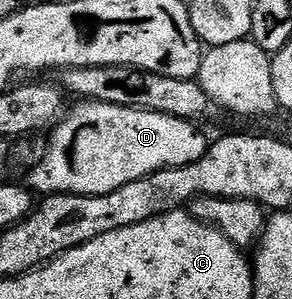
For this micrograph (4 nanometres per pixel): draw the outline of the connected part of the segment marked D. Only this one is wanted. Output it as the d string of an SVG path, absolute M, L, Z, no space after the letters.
M97 100L76 102L73 108L71 105L65 111L60 123L47 133L48 145L44 148L44 157L29 170L27 187L41 197L110 194L118 190L118 186L126 186L126 182L138 182L138 178L146 178L163 168L177 168L201 160L206 154L210 140L196 127L193 121L170 114L134 110Z

